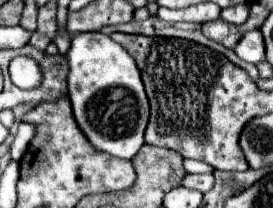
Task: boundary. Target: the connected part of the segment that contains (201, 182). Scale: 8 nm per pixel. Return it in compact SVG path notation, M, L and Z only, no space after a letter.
M185 175L183 187L197 189L197 191L209 191L213 187L213 175Z

